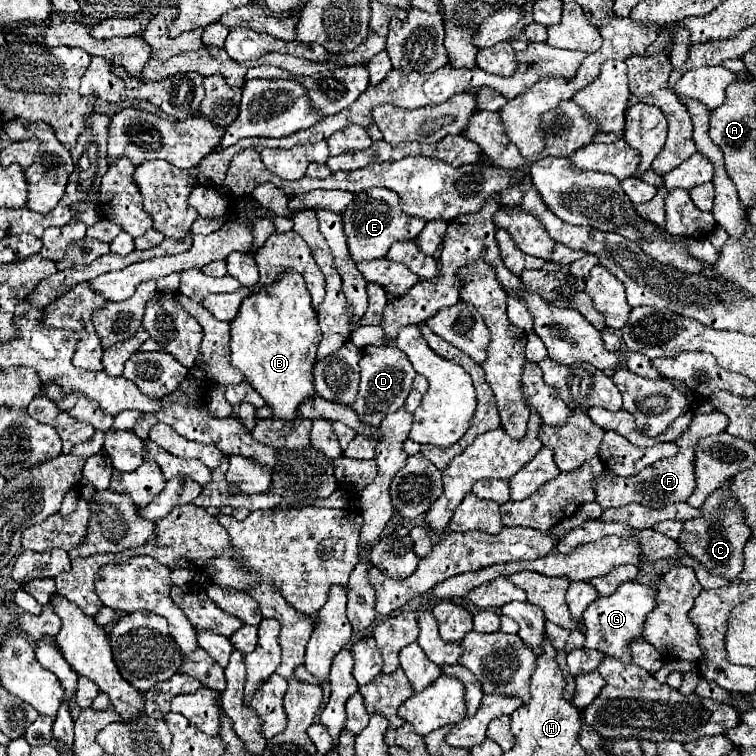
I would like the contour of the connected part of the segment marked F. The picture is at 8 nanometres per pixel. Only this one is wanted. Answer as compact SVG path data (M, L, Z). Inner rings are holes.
M714 410L710 414L694 414L690 426L674 440L674 444L678 446L676 456L658 460L634 476L618 476L618 474L604 470L604 474L598 480L592 480L596 502L602 508L620 508L630 502L638 502L638 504L650 506L650 508L660 508L660 506L668 506L674 502L686 502L688 496L692 494L692 488L696 486L696 480L692 474L694 446L698 444L700 438L704 438L708 434L722 434L726 430L726 426L728 426L728 416L718 410Z

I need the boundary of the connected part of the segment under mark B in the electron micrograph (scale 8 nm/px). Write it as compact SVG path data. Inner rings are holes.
M288 270L280 274L274 284L254 290L242 300L230 326L232 364L242 370L246 380L260 392L266 404L274 408L274 418L294 420L298 414L296 408L314 396L312 368L322 340L304 278L298 272Z

